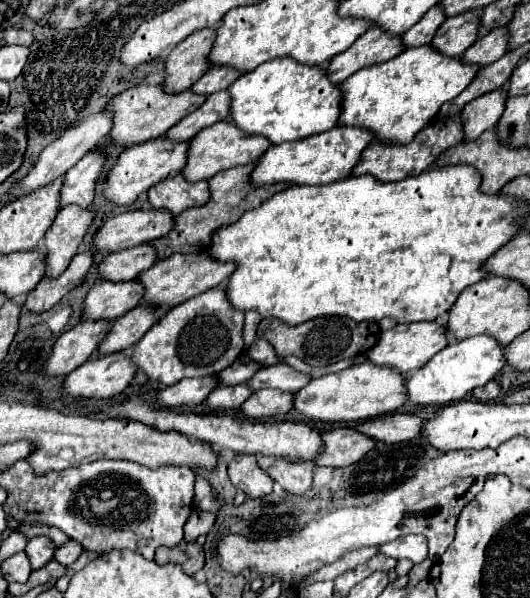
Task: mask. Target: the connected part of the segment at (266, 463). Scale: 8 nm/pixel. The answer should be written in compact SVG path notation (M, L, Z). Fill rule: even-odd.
M256 457L262 471L266 471L276 483L280 483L288 493L302 495L312 485L312 461L300 461L300 465L292 465L292 461L280 461L278 457Z

